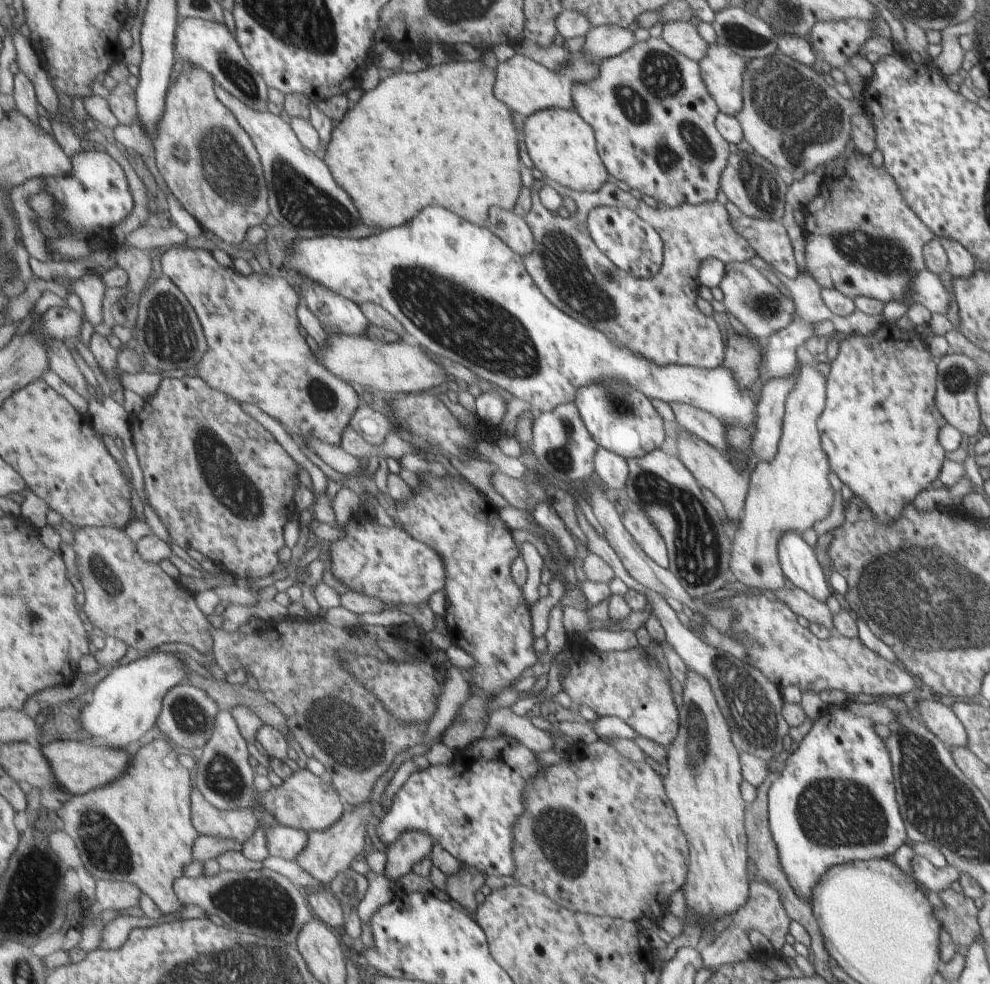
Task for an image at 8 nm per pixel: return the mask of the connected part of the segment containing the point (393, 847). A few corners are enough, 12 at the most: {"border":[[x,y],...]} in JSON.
{"border":[[405,830],[387,845],[383,875],[395,884],[430,857],[425,832]]}

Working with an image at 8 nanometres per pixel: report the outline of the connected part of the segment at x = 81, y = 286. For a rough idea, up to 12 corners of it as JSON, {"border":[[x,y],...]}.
{"border":[[99,275],[70,282],[92,326],[103,322],[105,288]]}

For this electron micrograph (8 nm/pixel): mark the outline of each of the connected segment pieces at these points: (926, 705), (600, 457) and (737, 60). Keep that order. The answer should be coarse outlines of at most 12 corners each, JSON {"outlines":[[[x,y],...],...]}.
{"outlines":[[[938,697],[920,701],[922,724],[947,748],[965,748],[965,728]],[[599,448],[593,474],[607,489],[621,489],[627,480],[625,459]],[[716,43],[698,61],[722,114],[741,112],[747,61]]]}

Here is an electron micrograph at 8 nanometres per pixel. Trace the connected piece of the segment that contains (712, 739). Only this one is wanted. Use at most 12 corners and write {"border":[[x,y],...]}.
{"border":[[687,670],[661,786],[689,844],[685,908],[745,906],[739,753]]}

